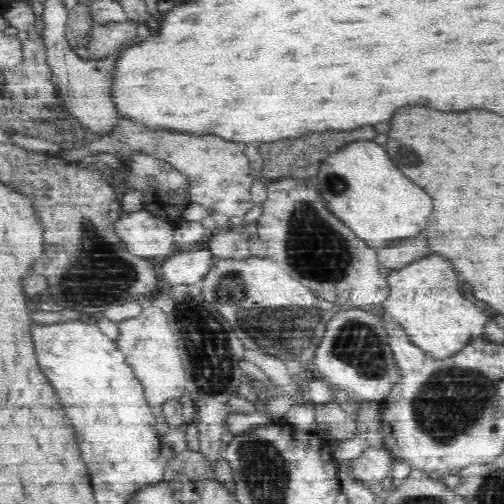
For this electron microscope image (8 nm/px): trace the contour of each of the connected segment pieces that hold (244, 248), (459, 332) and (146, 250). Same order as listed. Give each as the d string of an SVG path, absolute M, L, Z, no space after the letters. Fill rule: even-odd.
M240 229L218 230L209 234L209 247L218 260L241 261L250 258L250 237Z
M438 254L419 258L401 269L385 272L390 287L389 297L381 304L386 317L402 324L412 344L436 361L460 353L477 335L482 335L488 316L468 302L458 288L452 264Z
M146 204L136 212L123 212L116 222L116 234L128 244L128 250L150 260L162 260L168 254L173 232L173 224L154 214Z

